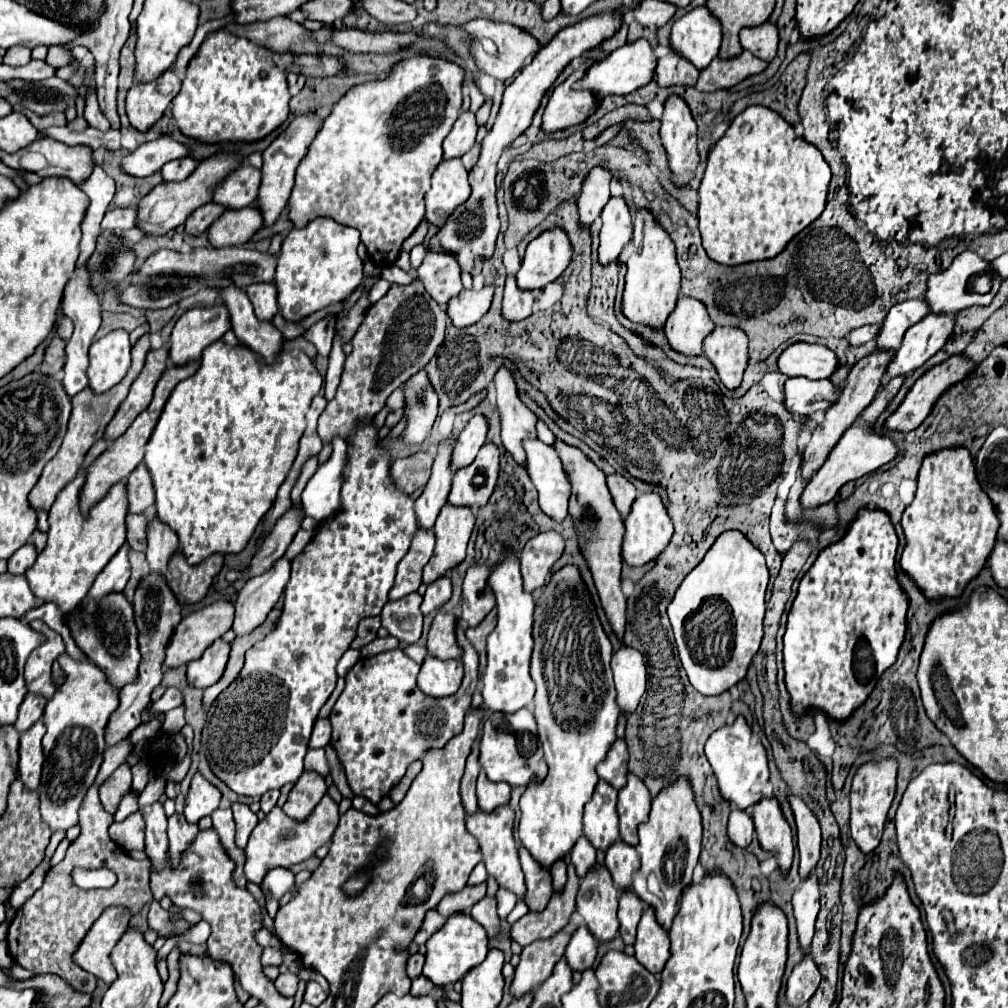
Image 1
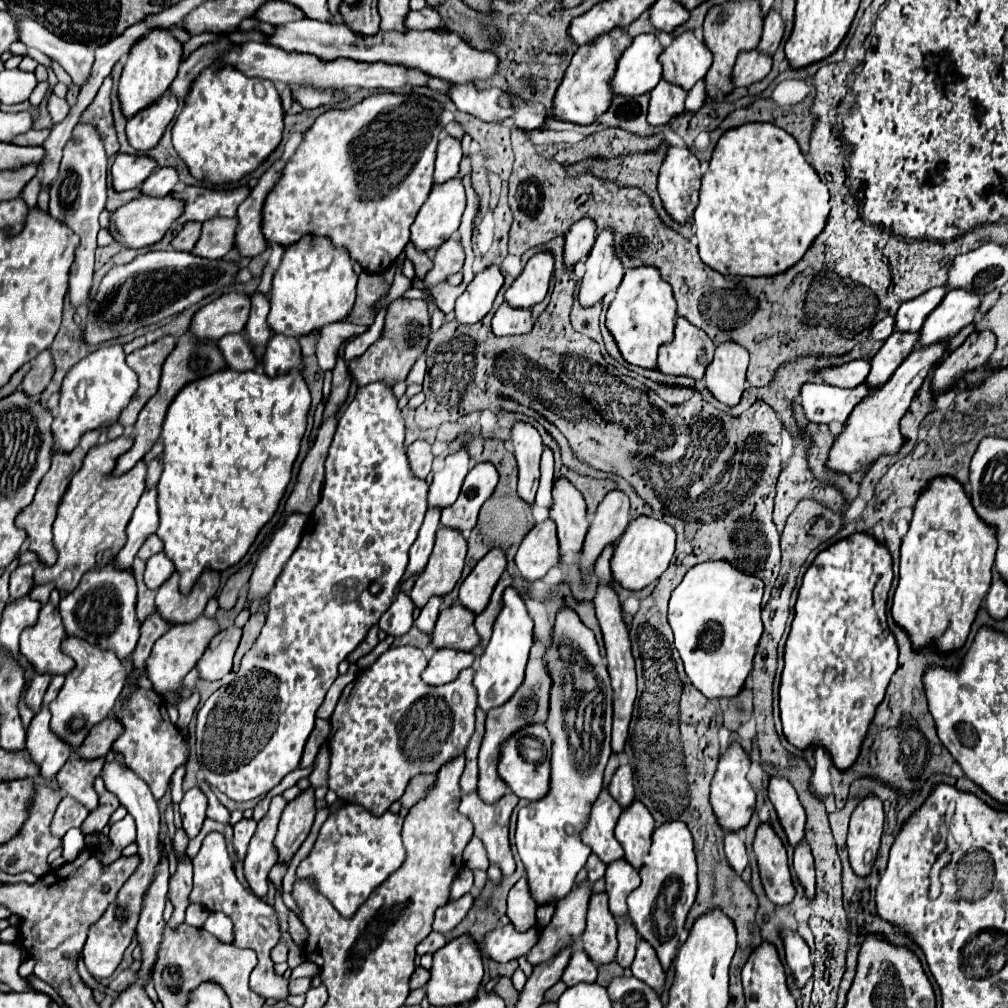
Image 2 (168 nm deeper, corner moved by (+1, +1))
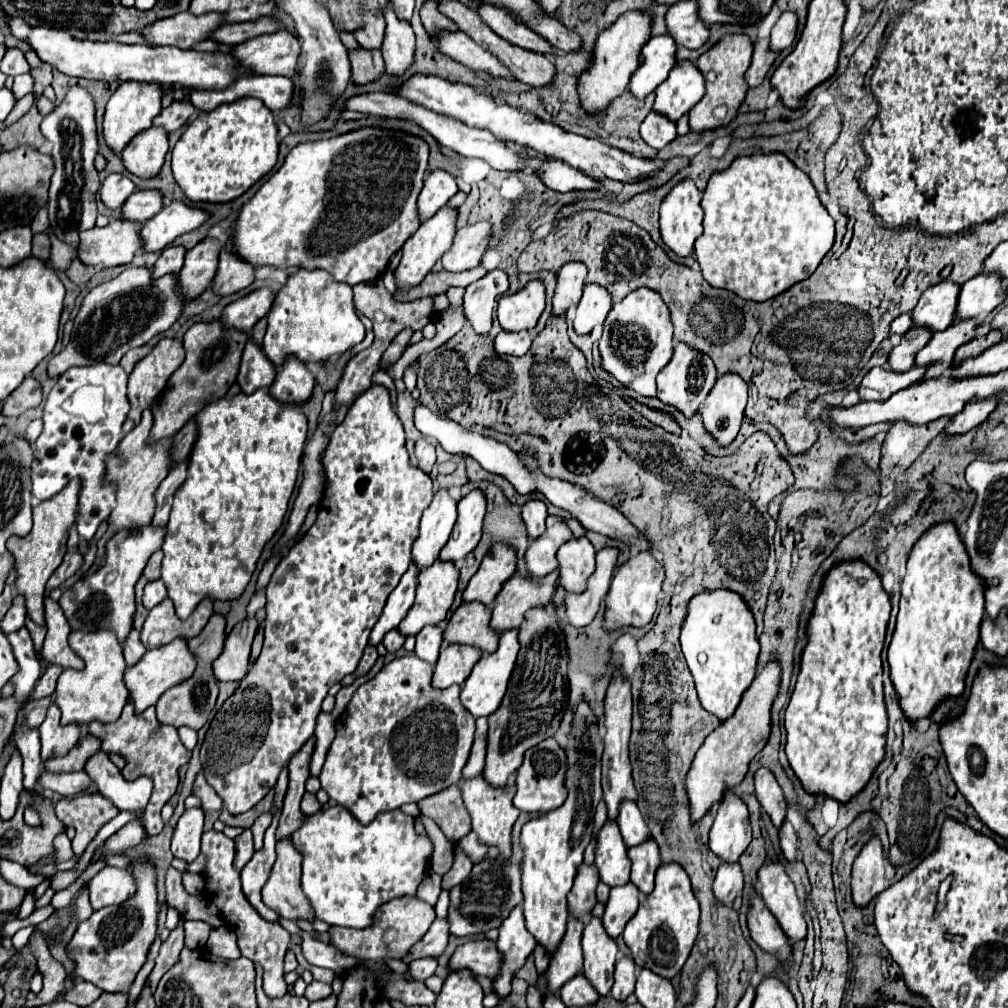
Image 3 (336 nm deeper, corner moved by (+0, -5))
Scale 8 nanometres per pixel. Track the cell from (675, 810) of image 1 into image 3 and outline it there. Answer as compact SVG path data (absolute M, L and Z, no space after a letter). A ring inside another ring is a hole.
M678 862L662 864L656 870L656 886L650 894L644 896L644 902L636 910L636 914L630 918L624 930L624 940L634 956L634 962L640 968L648 968L656 972L662 978L672 980L684 966L692 944L698 934L698 900L692 892L690 878Z

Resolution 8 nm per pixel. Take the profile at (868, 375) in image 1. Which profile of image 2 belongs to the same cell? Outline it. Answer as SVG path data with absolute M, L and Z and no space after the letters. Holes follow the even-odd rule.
M895 330L871 360L871 372L867 376L867 384L873 388L883 386L897 370L897 366L915 350L917 340L919 340L919 332Z

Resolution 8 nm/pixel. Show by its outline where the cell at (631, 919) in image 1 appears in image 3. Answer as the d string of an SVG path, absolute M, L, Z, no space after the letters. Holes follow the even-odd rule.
M624 956L622 960L616 962L612 996L618 998L618 1000L626 1000L626 996L634 992L634 984L636 984L636 966L634 966L634 960L630 956Z

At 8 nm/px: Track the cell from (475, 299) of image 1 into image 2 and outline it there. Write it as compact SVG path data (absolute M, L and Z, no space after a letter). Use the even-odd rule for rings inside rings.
M495 264L475 274L471 284L457 298L457 306L455 306L457 322L477 324L483 316L487 316L501 286L503 286L503 274Z

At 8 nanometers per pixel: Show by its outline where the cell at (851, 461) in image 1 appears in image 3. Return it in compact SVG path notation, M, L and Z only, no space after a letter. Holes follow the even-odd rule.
M960 320L948 326L942 332L934 332L930 342L924 346L924 350L916 356L916 366L926 366L926 378L940 378L954 358L954 352L958 346L970 342L974 338L978 320Z

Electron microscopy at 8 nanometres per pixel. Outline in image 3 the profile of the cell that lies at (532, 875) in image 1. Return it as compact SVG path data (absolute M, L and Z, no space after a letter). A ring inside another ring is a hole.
M514 906L510 916L500 926L500 936L496 940L498 950L504 954L504 966L500 976L494 980L494 990L498 996L506 996L510 992L510 980L514 972L524 964L526 956L534 950L536 942L526 932L526 920L522 918L522 906Z

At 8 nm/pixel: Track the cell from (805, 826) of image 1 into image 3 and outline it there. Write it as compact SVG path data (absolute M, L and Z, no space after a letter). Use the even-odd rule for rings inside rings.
M760 768L756 772L756 798L766 814L784 814L782 820L786 820L788 804L784 792L768 768Z

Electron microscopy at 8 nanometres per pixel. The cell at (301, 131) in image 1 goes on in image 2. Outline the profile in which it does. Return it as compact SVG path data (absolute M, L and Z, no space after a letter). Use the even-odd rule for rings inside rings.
M275 166L269 168L237 210L239 224L235 230L235 248L243 258L255 258L267 248L265 238L261 236L261 204L265 202L269 188L273 188L277 182L279 174L281 172L275 170Z

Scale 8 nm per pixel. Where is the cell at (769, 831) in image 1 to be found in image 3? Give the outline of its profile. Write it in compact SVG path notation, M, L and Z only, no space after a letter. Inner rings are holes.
M766 860L760 866L756 888L790 942L802 940L806 936L806 922L800 914L796 886L778 860Z

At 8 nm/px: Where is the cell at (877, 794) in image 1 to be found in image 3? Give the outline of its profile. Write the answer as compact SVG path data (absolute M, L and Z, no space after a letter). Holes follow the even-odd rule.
M872 834L852 866L852 900L856 906L866 906L886 886L882 842L878 834Z

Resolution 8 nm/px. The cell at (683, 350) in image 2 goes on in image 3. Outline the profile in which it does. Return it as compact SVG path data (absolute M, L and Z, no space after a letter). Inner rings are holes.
M678 342L674 346L674 356L670 364L662 370L662 374L658 374L658 394L656 396L662 402L680 408L686 416L692 416L702 406L708 392L712 390L716 376L718 376L716 366L708 354L698 354L698 350L694 350L692 346L686 346L686 342Z

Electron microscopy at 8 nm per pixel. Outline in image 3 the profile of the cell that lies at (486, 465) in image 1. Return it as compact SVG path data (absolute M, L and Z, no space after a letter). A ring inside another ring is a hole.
M474 488L458 502L458 520L446 546L442 548L440 560L458 562L476 548L482 536L484 512L486 512L486 496L480 488Z

